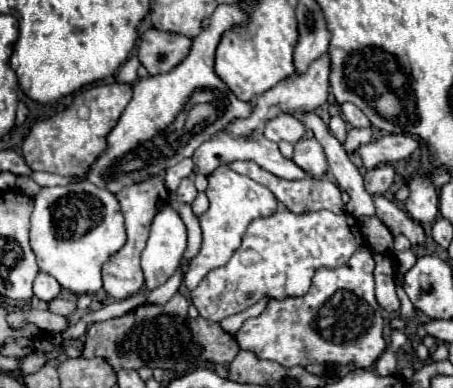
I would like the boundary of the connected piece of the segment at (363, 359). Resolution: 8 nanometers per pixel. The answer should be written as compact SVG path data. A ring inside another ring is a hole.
M370 249L356 251L342 267L320 267L314 273L306 295L270 299L262 315L244 321L236 333L240 349L252 351L258 359L276 361L284 367L354 363L358 369L370 369L386 349L372 271L374 259Z

